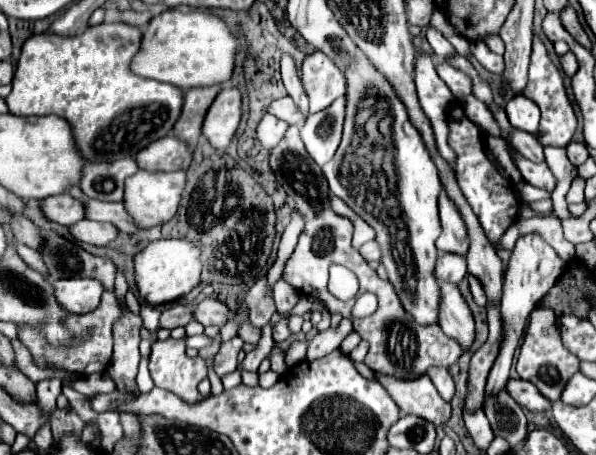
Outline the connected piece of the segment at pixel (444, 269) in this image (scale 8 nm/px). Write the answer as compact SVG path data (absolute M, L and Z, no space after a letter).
M441 255L435 263L435 277L437 281L459 283L467 275L467 261L459 255Z

